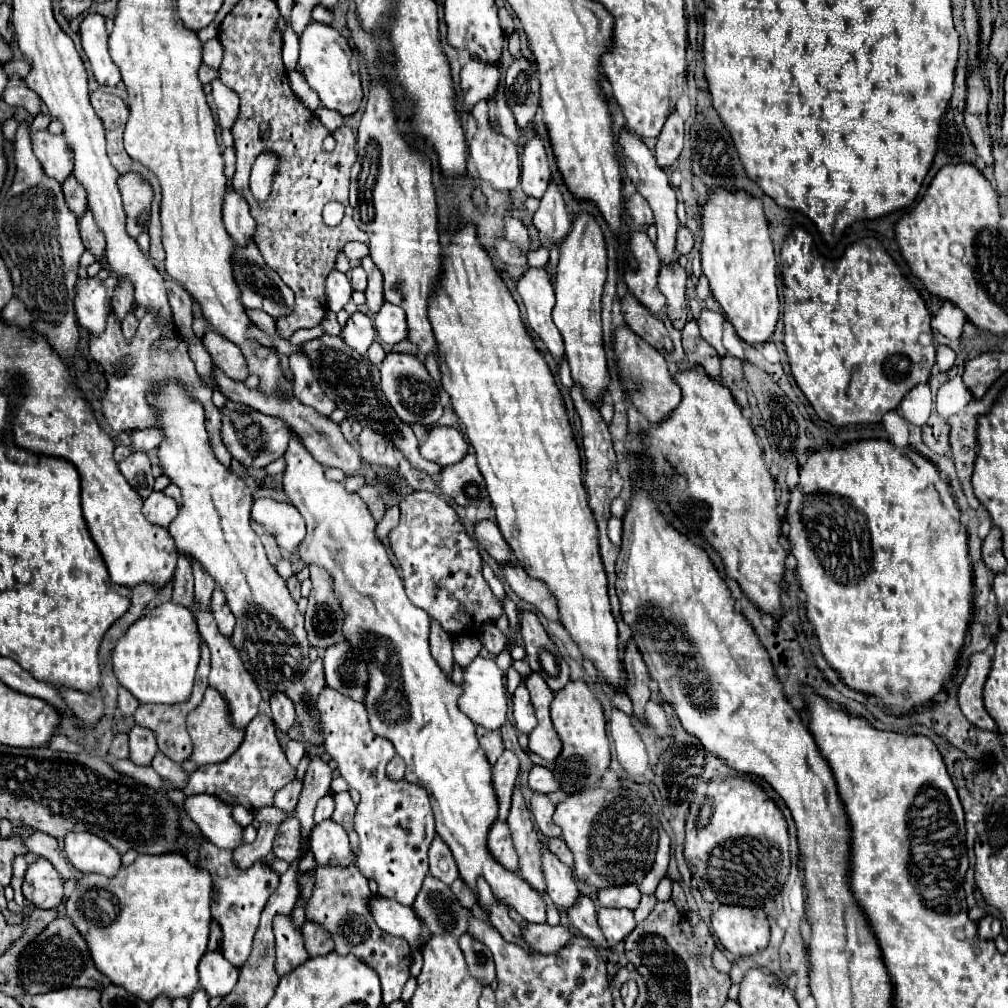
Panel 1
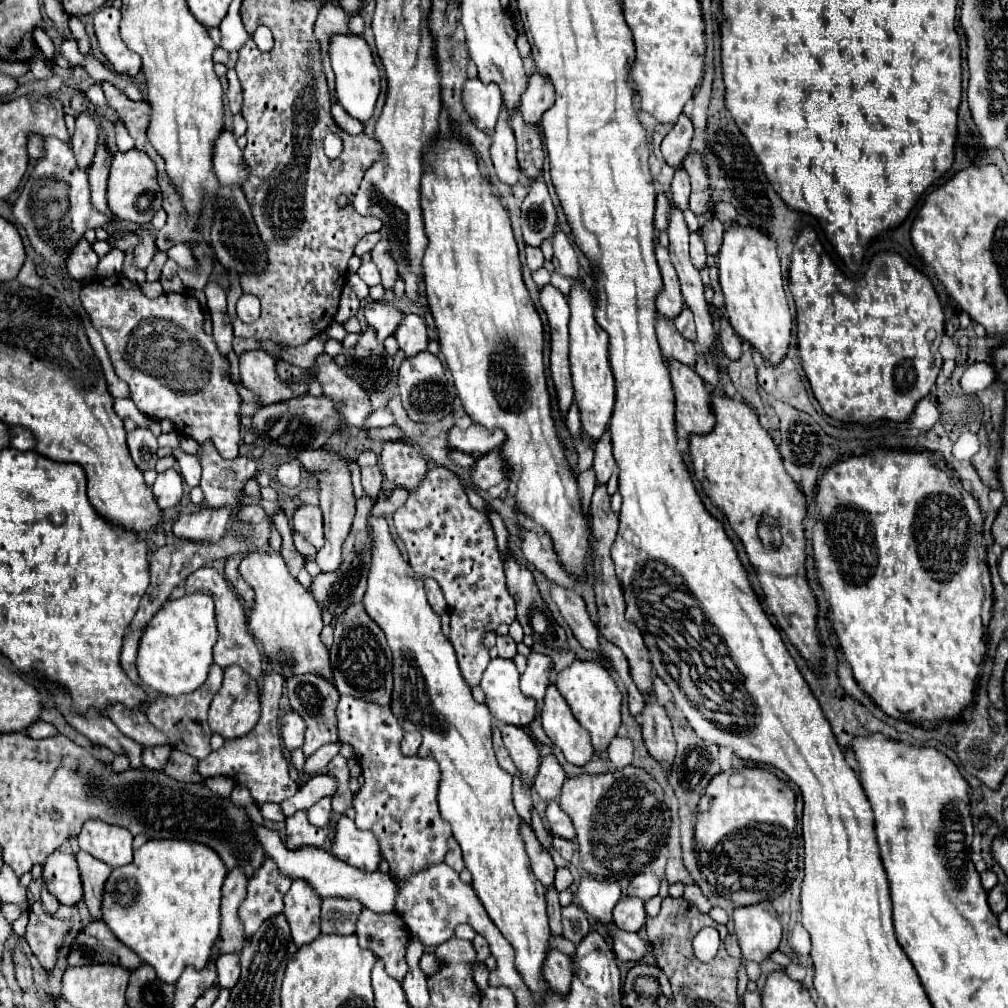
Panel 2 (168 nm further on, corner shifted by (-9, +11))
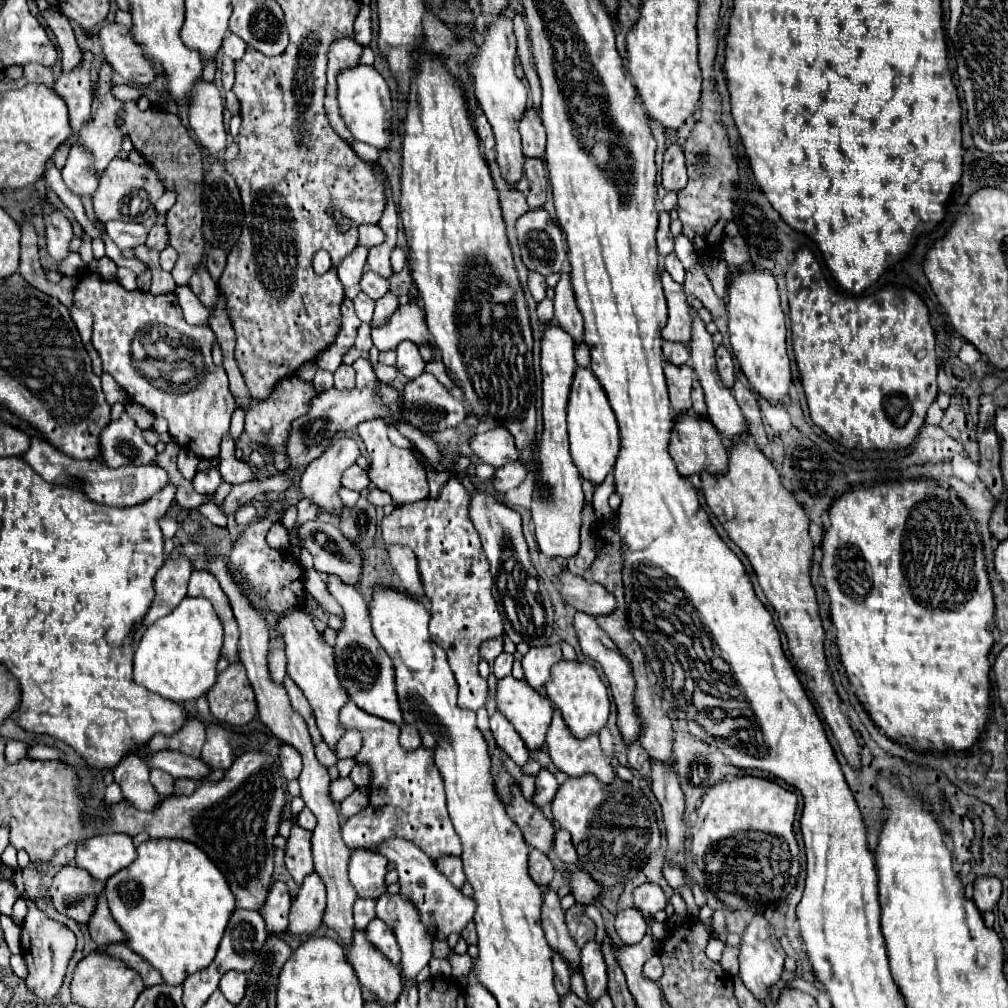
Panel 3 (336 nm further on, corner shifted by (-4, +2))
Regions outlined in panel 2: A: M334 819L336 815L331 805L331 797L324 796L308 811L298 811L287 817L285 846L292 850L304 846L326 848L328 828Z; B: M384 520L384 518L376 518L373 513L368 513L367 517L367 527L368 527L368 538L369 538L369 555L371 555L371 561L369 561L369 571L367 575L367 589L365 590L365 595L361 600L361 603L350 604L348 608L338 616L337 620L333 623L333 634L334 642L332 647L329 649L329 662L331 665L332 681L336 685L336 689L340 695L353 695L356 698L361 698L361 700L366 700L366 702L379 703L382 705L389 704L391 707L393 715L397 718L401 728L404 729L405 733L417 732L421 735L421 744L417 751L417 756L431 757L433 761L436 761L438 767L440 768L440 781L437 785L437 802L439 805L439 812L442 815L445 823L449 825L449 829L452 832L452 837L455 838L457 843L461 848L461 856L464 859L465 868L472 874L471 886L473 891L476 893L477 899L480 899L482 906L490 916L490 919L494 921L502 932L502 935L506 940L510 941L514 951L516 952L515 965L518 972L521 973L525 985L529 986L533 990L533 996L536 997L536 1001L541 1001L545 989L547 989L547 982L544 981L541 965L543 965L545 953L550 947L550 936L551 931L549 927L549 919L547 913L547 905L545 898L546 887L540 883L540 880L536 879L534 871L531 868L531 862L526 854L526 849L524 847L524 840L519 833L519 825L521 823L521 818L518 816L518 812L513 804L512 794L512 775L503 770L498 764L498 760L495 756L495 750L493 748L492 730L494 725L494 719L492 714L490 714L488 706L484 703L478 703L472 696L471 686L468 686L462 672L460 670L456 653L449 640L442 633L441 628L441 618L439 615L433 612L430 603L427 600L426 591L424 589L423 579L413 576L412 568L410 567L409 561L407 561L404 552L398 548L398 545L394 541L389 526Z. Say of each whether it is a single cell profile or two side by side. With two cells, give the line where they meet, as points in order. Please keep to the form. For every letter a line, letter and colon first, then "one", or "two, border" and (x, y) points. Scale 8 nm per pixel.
A: two, border (307, 811), (307, 818), (313, 825), (327, 830)
B: two, border (361, 602), (367, 615), (383, 632), (387, 646), (392, 654), (392, 689), (389, 703)

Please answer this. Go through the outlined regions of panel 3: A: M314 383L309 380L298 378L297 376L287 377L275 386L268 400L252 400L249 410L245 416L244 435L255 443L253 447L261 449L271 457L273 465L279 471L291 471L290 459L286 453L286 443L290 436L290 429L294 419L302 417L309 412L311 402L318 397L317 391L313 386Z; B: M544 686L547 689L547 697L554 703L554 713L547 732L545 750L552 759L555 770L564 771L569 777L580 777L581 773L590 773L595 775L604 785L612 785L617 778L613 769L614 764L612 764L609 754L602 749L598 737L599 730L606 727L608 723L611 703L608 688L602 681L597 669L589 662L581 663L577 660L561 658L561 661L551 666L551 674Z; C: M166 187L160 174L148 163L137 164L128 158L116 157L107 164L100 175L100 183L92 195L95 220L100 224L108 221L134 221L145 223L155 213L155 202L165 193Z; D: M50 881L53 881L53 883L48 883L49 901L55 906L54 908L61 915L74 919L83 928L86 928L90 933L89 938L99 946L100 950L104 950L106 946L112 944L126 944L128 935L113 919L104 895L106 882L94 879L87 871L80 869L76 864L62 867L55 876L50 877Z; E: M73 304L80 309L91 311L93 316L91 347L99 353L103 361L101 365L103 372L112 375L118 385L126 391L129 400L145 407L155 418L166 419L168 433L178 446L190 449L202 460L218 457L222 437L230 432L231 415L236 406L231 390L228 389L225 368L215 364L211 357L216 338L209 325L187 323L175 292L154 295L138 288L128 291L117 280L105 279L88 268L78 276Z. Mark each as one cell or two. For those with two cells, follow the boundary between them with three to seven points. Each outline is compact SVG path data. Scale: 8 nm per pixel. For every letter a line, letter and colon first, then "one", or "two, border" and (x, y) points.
A: one
B: two, border (554, 708), (558, 710), (566, 727), (575, 736), (583, 738), (589, 734), (597, 734)
C: one
D: two, border (103, 894), (97, 898), (95, 908), (86, 927)
E: one

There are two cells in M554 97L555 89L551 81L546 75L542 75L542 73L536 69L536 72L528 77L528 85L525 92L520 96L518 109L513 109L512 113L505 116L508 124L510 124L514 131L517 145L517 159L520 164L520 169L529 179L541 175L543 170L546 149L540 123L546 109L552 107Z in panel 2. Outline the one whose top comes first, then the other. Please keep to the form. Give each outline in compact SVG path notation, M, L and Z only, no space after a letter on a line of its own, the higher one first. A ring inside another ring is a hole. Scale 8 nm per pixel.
M536 69L528 77L528 85L520 96L518 109L526 123L540 125L546 109L552 107L555 89L546 75Z
M519 109L505 116L514 131L520 169L529 179L541 175L545 160L545 145L540 125L526 123Z

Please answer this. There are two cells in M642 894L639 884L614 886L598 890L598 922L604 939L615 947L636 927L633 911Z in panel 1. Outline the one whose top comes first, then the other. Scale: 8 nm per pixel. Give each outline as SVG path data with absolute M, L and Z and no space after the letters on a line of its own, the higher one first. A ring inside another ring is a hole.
M639 884L614 886L598 890L597 905L607 908L624 908L634 911L639 906L642 894Z
M599 906L598 908L598 922L604 939L609 942L609 946L615 947L621 941L624 942L625 937L633 931L636 927L634 913L631 910L624 908L607 908Z

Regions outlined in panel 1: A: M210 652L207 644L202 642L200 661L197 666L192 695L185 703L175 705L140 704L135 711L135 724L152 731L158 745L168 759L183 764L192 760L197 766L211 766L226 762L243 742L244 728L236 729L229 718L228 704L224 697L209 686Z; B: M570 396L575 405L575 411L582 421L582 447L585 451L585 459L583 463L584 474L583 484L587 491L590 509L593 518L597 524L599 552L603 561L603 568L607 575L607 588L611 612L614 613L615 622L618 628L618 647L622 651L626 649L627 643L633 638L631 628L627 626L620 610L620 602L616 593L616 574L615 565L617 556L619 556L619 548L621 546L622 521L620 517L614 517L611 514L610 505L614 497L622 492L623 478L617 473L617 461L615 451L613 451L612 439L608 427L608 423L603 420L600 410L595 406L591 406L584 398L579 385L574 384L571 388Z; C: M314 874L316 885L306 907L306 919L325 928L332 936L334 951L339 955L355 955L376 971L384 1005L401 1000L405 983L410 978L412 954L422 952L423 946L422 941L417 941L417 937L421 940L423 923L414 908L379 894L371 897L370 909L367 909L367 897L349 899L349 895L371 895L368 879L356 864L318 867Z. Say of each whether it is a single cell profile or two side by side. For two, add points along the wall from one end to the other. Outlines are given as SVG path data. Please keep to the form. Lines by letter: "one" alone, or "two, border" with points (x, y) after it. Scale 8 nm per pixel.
A: two, border (208, 685), (204, 690), (201, 702), (185, 719), (185, 726), (193, 747), (190, 759)
B: two, border (611, 514), (606, 523), (606, 532), (608, 538), (618, 548)
C: two, border (370, 909), (370, 915), (374, 922), (383, 930), (403, 937), (412, 953)

